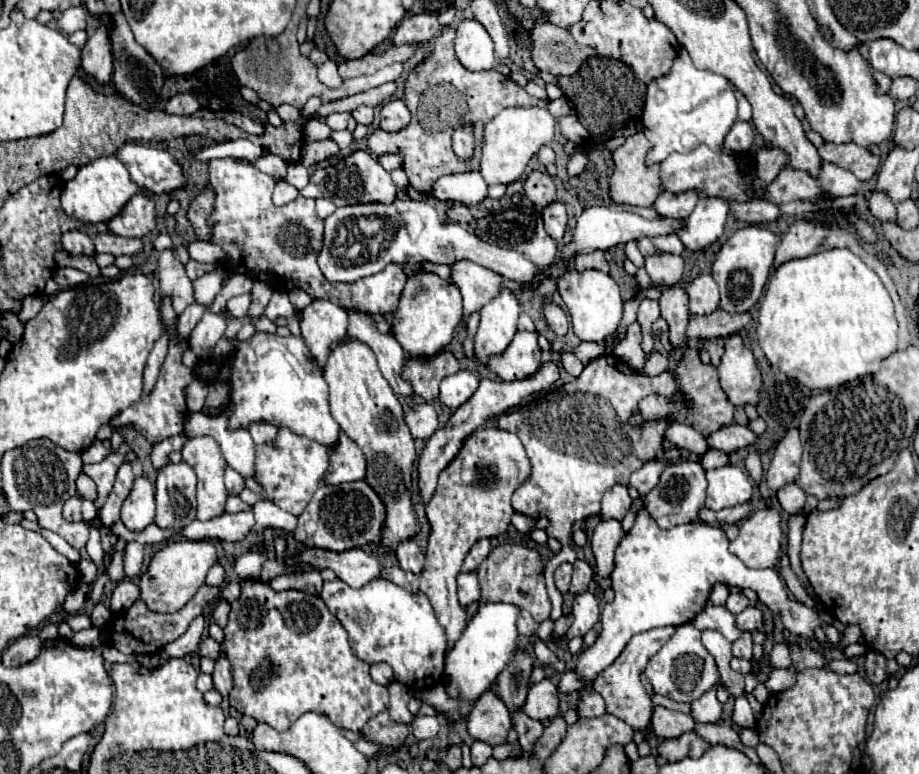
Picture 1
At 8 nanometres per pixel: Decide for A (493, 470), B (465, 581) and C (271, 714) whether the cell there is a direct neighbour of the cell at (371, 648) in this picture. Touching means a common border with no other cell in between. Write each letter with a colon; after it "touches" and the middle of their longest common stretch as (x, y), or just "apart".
A: touches (437, 619)
B: apart
C: touches (345, 630)

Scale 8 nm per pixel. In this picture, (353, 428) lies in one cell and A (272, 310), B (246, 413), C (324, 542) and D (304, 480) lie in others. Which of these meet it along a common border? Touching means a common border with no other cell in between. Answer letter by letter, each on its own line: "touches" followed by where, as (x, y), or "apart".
A: apart
B: touches (328, 401)
C: touches (384, 508)
D: apart

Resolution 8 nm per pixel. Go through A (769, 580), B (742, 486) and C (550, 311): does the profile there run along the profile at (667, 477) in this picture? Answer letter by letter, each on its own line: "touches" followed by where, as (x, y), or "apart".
A: touches (666, 528)
B: touches (706, 487)
C: apart

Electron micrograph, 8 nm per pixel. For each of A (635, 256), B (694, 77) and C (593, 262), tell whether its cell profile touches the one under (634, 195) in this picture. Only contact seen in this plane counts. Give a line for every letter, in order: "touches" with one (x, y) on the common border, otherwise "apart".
A: apart
B: touches (648, 150)
C: apart

